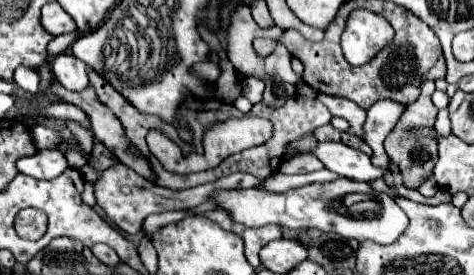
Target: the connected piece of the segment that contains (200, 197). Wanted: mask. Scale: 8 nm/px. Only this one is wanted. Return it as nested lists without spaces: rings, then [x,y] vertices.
[[[116,163],[112,165],[110,169],[106,169],[98,181],[96,181],[96,201],[98,205],[104,209],[104,213],[126,233],[134,235],[142,229],[142,221],[146,219],[146,215],[150,213],[164,213],[164,211],[178,211],[178,209],[190,209],[190,207],[196,207],[204,201],[208,201],[216,191],[220,189],[248,189],[248,187],[254,187],[258,185],[260,179],[254,177],[254,175],[248,175],[248,173],[234,173],[234,175],[228,175],[228,177],[222,177],[218,181],[212,181],[212,183],[206,183],[206,185],[196,185],[196,187],[190,187],[186,191],[178,191],[174,193],[174,189],[162,189],[160,185],[154,185],[150,181],[146,181],[144,177],[140,177],[138,173],[134,173],[130,167],[122,165],[122,163]]]

